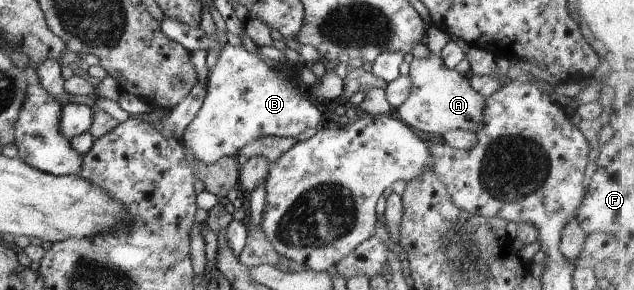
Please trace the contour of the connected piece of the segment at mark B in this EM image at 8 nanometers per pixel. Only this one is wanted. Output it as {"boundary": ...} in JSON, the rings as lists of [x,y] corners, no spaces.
{"boundary":[[[163,17],[160,25],[162,33],[168,39],[179,43],[189,52],[218,50],[217,63],[211,69],[208,81],[206,81],[207,92],[202,107],[198,110],[196,117],[188,123],[180,139],[183,147],[187,148],[190,158],[198,159],[202,163],[216,163],[224,156],[237,157],[242,147],[255,139],[266,136],[297,138],[308,127],[315,128],[319,126],[320,121],[325,119],[319,104],[313,101],[307,92],[302,92],[292,81],[282,77],[278,70],[272,69],[266,61],[262,61],[258,53],[248,52],[242,45],[232,46],[230,43],[220,47],[218,38],[208,36],[200,26],[190,27],[172,17]]]}

